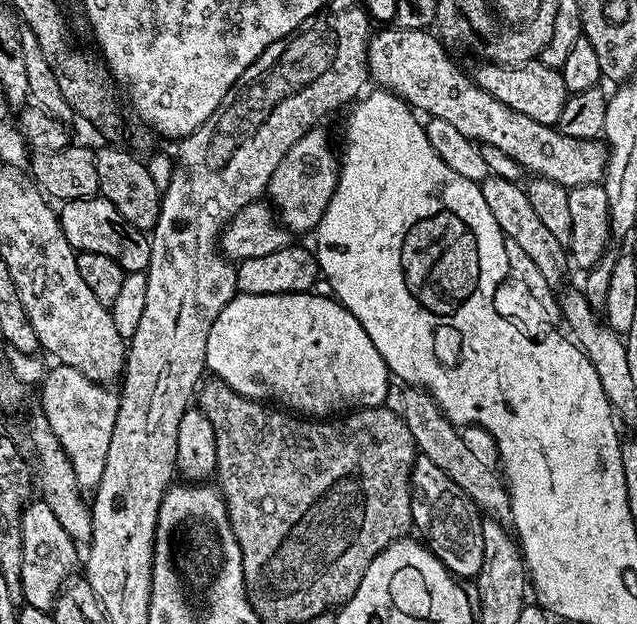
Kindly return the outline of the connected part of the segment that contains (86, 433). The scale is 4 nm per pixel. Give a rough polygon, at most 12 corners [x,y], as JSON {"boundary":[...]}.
{"boundary":[[76,368],[40,383],[46,425],[97,487],[119,395]]}

